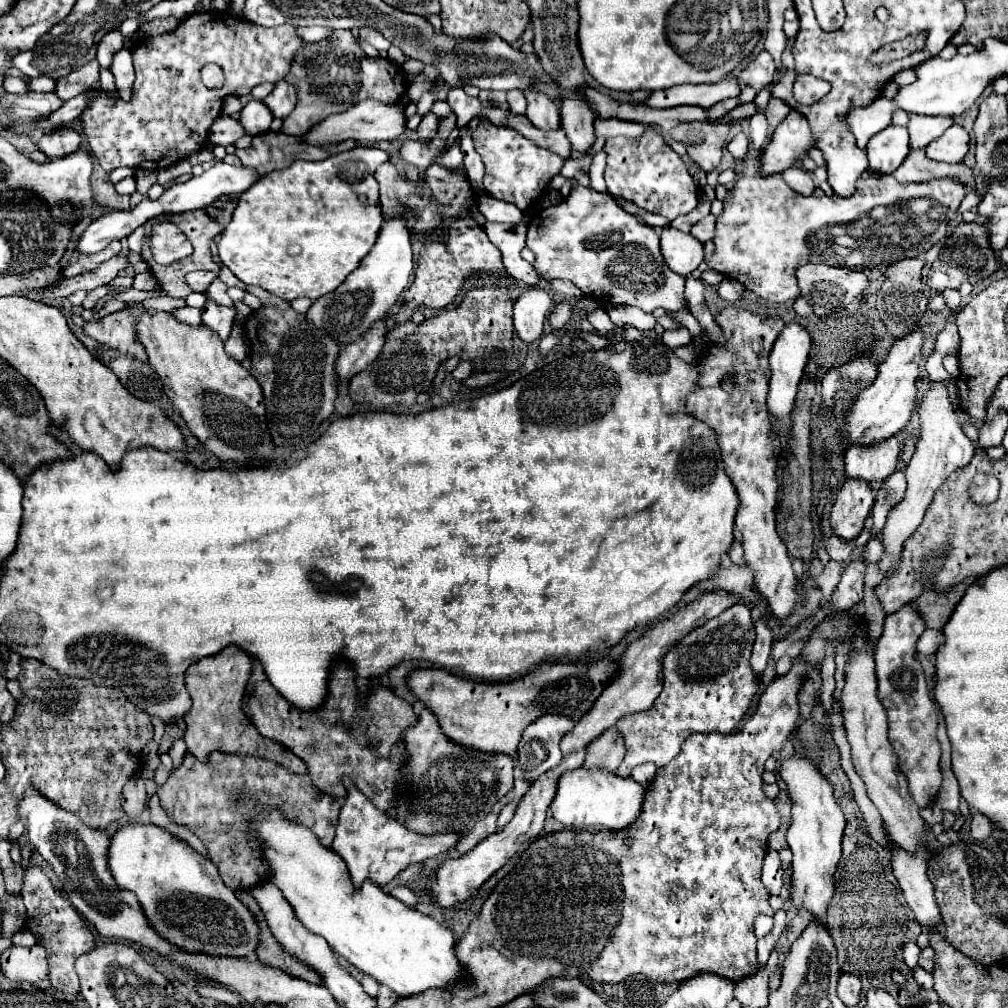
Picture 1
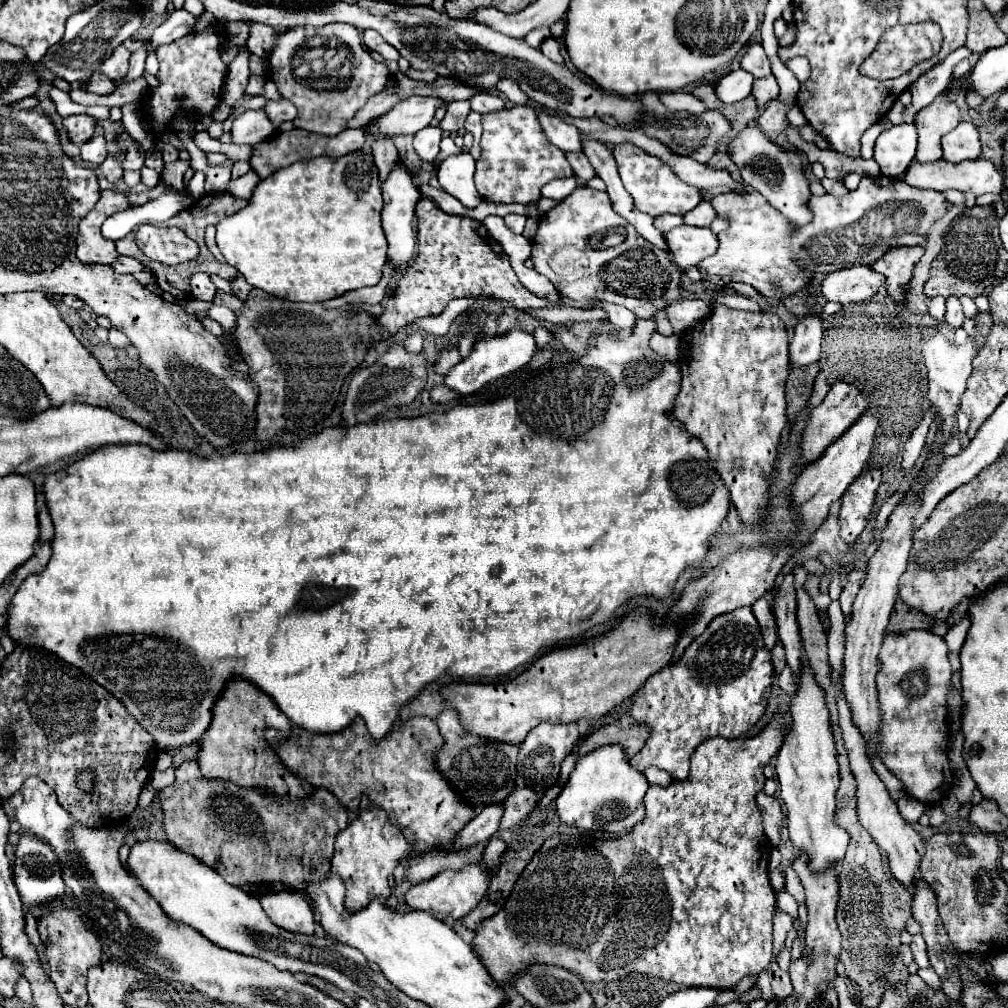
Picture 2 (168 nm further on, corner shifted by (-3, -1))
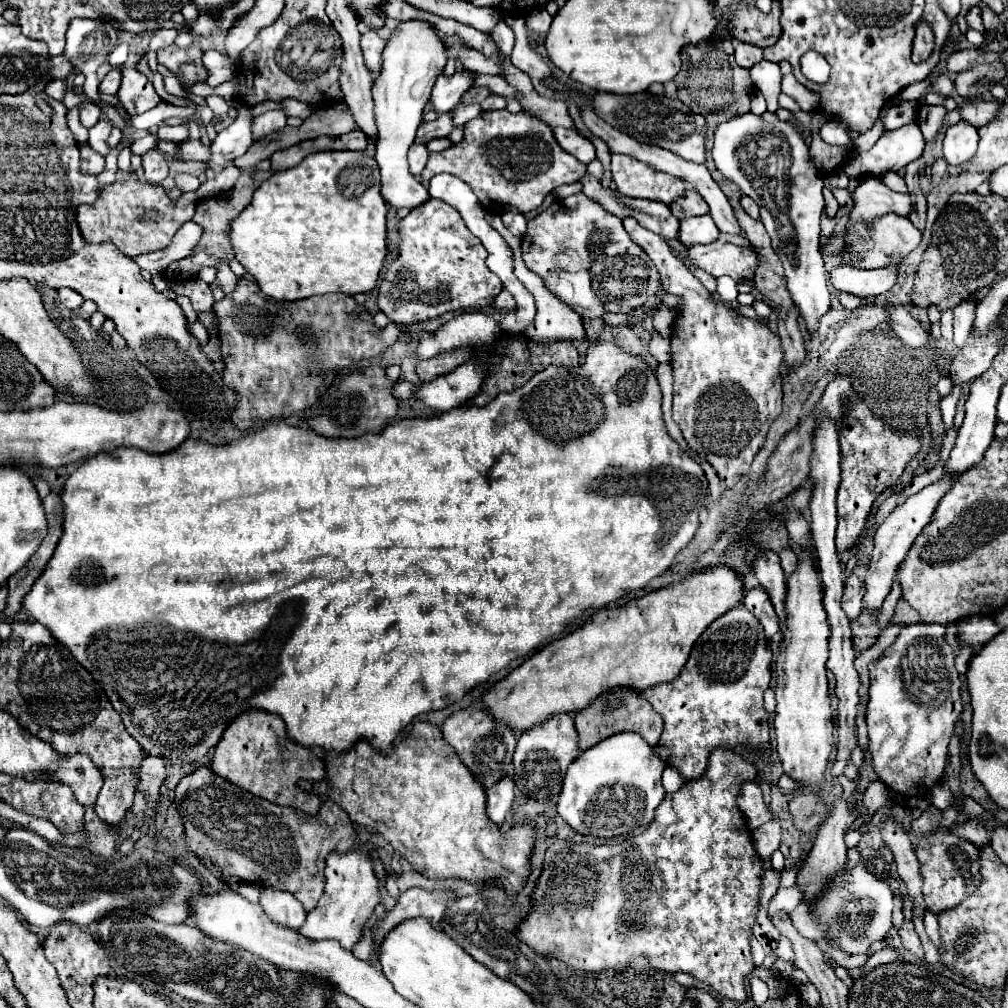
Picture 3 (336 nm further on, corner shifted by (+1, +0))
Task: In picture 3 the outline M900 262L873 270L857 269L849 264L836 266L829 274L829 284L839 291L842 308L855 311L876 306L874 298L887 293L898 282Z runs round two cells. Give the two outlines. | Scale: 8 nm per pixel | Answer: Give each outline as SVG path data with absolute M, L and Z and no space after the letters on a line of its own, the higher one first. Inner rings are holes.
M896 262L888 267L865 270L842 263L830 272L829 284L839 292L847 292L863 298L877 298L897 284L900 264Z
M840 292L838 295L838 301L840 301L842 308L845 308L845 310L848 311L855 311L859 308L876 306L874 298L863 298L859 297L858 295L852 295L851 293L847 292Z

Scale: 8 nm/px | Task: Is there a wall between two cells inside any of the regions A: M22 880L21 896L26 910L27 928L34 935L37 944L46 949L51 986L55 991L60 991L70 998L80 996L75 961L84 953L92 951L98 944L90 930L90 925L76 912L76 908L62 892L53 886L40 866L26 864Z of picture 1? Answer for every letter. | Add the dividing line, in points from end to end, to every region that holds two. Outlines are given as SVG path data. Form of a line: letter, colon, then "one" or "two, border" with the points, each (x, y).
A: one

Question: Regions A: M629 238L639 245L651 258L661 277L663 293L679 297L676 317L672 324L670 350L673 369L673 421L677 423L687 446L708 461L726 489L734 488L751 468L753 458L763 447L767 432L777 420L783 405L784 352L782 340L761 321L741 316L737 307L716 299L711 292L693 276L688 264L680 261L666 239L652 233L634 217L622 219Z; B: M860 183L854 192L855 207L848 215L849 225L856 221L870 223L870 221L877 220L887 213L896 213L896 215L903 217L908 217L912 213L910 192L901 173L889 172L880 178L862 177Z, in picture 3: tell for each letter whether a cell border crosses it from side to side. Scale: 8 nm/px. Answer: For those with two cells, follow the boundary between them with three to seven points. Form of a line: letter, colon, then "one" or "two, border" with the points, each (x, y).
A: one
B: two, border (879, 179), (893, 190), (908, 194)

